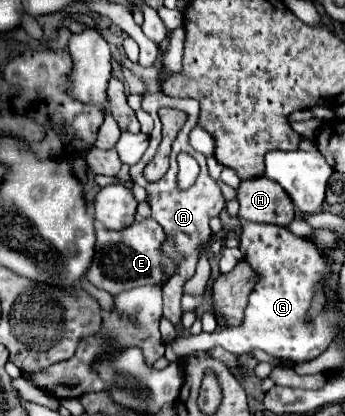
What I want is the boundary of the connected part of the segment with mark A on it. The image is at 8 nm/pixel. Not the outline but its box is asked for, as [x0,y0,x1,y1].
[130,92,226,324]

